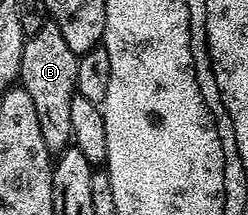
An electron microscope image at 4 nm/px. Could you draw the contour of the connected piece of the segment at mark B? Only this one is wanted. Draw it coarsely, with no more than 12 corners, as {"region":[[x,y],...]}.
{"region":[[51,19],[24,38],[20,88],[50,154],[70,148],[78,54]]}

